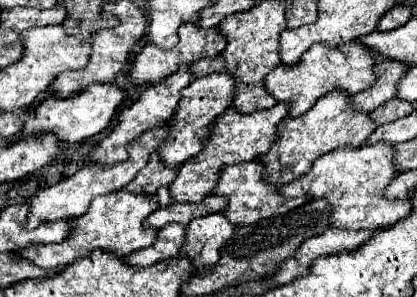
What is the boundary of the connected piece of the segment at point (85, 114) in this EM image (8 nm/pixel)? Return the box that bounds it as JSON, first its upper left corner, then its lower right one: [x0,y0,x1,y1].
[24,84,126,142]

